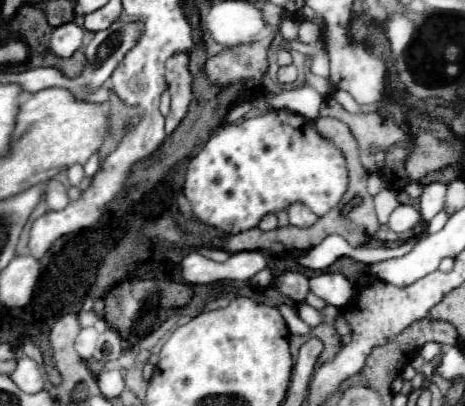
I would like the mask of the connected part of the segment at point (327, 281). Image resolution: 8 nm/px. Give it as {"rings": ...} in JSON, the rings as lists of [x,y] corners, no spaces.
{"rings":[[[321,273],[317,277],[311,277],[309,287],[311,293],[335,307],[343,307],[353,299],[353,285],[341,273]]]}

